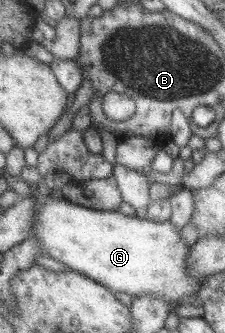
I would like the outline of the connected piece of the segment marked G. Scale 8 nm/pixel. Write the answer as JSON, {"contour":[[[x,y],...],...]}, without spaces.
{"contour":[[[51,192],[45,196],[36,207],[31,236],[42,243],[47,257],[89,277],[113,294],[123,292],[131,298],[154,295],[174,305],[177,299],[200,290],[200,279],[192,278],[186,272],[190,247],[169,220],[151,221],[141,214],[125,216],[117,209],[89,209]]]}

